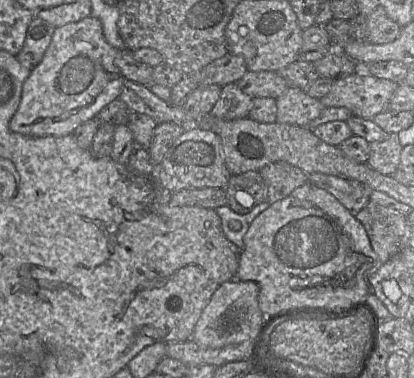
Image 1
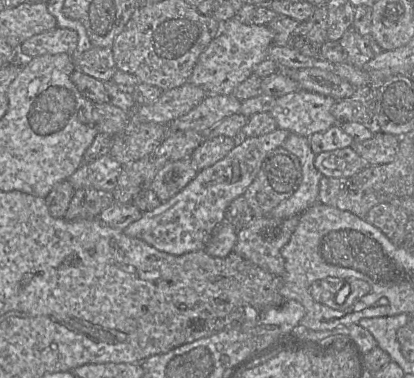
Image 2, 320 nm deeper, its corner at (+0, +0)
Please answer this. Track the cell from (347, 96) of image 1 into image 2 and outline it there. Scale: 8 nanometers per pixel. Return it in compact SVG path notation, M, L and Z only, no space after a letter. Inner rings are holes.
M298 89L277 98L270 114L278 128L309 138L336 125L331 112L335 102L329 96Z

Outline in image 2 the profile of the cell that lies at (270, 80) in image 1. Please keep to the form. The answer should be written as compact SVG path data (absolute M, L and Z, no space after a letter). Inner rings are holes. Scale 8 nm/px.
M232 94L206 95L196 107L169 124L170 133L183 130L207 133L223 119L239 113L241 104Z

